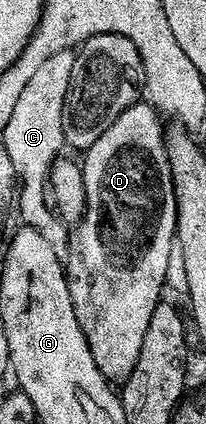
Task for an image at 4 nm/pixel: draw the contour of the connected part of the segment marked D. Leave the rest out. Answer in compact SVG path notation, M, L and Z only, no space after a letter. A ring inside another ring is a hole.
M146 101L136 103L125 113L121 113L121 117L117 117L117 121L111 126L109 133L105 133L105 137L101 137L101 141L97 141L97 145L93 145L86 151L84 159L87 160L82 160L81 163L85 177L87 212L78 227L70 232L69 246L65 252L65 266L77 321L89 341L89 349L93 353L93 361L97 361L97 369L101 369L101 373L109 381L116 381L115 379L126 381L131 376L137 365L137 357L141 357L141 345L145 345L145 333L149 333L149 321L153 321L153 313L157 309L157 305L164 302L165 299L163 293L165 294L167 286L166 273L168 272L169 255L172 252L173 243L177 240L179 230L179 210L175 204L175 186L171 180L165 126L163 127L162 122L164 123L164 120L159 112L150 103Z

